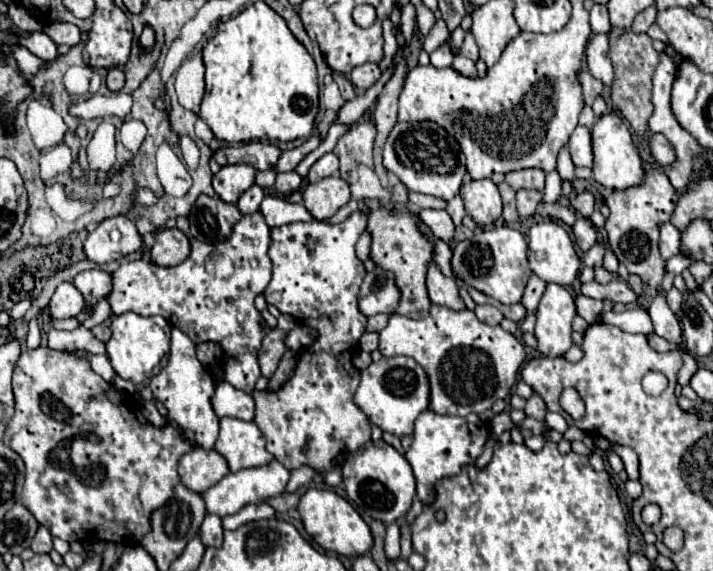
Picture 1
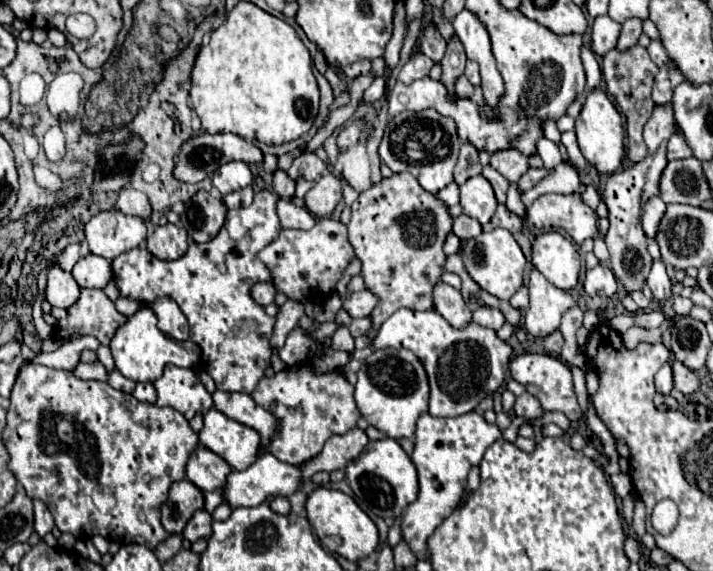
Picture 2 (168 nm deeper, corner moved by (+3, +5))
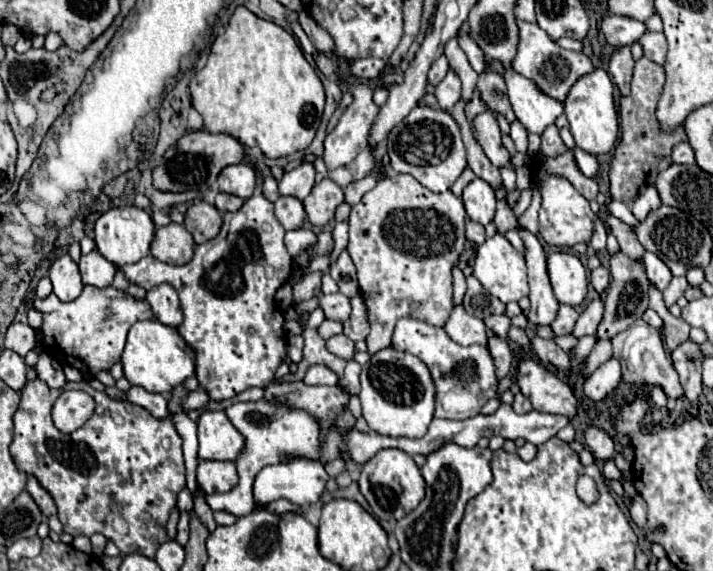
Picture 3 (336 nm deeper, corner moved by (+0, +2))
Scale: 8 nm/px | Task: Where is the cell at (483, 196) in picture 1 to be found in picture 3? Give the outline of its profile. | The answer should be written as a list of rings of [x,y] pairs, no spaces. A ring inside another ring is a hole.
[[[475,178],[473,182],[469,182],[467,188],[463,190],[463,204],[467,210],[467,218],[483,226],[487,226],[493,220],[495,202],[497,200],[495,200],[493,188],[485,184],[485,180],[481,178]]]

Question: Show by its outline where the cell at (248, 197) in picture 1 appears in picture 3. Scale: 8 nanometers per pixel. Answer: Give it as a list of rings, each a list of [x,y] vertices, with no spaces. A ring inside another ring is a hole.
[[[217,194],[215,198],[215,208],[219,212],[237,212],[237,208],[241,208],[243,200],[239,196],[231,196],[231,194]]]

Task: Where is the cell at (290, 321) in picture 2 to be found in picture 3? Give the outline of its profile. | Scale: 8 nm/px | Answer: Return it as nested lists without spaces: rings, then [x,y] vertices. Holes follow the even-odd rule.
[[[323,272],[307,274],[297,286],[293,286],[293,300],[299,302],[299,300],[305,300],[305,298],[319,296],[319,292],[321,292],[321,276],[323,276]]]

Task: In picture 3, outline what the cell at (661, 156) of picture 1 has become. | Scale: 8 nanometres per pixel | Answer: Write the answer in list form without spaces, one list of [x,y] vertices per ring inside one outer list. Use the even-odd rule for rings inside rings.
[[[681,142],[673,148],[673,162],[677,164],[695,164],[695,154],[693,148],[687,142]]]

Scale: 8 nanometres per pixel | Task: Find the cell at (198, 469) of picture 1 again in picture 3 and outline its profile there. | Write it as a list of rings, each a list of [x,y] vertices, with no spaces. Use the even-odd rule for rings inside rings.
[[[201,460],[197,466],[197,482],[205,490],[205,494],[229,492],[235,488],[239,476],[235,462],[217,462],[217,460]]]

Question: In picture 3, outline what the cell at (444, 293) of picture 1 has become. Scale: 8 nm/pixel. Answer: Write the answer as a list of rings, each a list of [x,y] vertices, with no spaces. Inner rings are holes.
[[[455,306],[447,324],[445,332],[449,338],[461,346],[471,346],[471,344],[481,344],[487,346],[487,328],[483,320],[471,316],[465,312],[463,306]]]

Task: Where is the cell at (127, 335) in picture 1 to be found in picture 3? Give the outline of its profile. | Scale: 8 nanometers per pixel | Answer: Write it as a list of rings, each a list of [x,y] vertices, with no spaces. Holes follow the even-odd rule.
[[[143,320],[129,328],[127,344],[121,354],[121,364],[125,370],[125,378],[133,386],[141,386],[147,392],[171,392],[179,384],[183,384],[187,378],[195,374],[195,356],[193,350],[181,340],[175,328],[165,326],[157,320]]]

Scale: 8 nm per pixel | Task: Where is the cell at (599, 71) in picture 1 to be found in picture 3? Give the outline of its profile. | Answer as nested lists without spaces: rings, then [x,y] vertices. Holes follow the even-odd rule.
[[[615,14],[603,18],[601,28],[609,46],[633,44],[647,30],[643,22],[633,20],[629,16],[615,16]]]

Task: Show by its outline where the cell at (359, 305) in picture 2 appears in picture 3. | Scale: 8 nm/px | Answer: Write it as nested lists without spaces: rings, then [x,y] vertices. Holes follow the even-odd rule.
[[[341,292],[319,294],[319,308],[325,312],[327,320],[335,320],[335,322],[345,322],[351,314],[351,302]]]

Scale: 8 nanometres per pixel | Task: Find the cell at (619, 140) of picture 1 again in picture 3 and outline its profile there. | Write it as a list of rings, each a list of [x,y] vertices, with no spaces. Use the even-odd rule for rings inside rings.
[[[597,68],[591,74],[581,76],[571,86],[567,98],[563,100],[563,108],[569,120],[569,128],[575,138],[575,144],[581,150],[597,156],[597,154],[607,154],[615,146],[615,140],[619,134],[619,122],[617,122],[617,110],[613,100],[613,82],[603,68]]]

